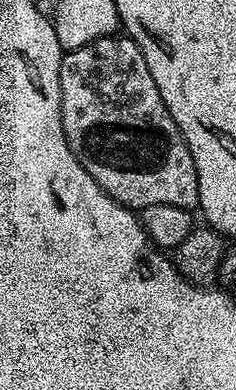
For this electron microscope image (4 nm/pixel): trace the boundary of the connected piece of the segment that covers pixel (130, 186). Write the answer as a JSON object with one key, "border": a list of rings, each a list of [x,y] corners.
{"border":[[[117,34],[98,38],[92,44],[87,44],[81,48],[74,48],[65,51],[60,57],[60,109],[62,110],[62,130],[66,134],[66,142],[70,150],[78,158],[78,162],[102,186],[102,190],[110,198],[114,198],[117,204],[123,204],[125,208],[133,210],[143,210],[150,206],[178,206],[189,210],[195,209],[200,202],[200,187],[198,186],[198,174],[194,166],[194,158],[188,149],[188,143],[184,141],[184,136],[178,130],[174,118],[170,118],[170,110],[162,102],[162,94],[146,66],[146,58],[140,53],[140,47],[134,43],[127,35]]]}

